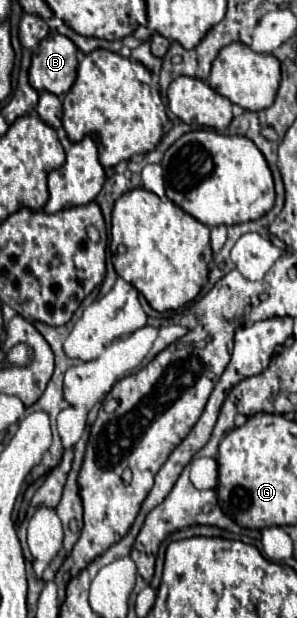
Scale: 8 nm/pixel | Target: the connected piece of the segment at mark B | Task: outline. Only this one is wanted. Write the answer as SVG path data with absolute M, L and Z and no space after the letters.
M54 33L32 53L30 85L38 93L48 91L60 97L72 87L76 79L76 67L78 47L68 37Z

